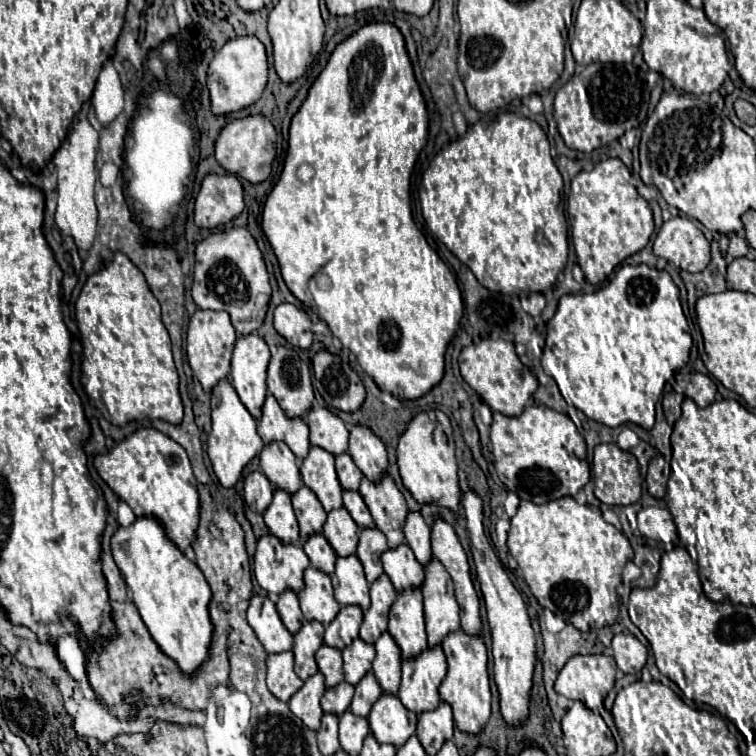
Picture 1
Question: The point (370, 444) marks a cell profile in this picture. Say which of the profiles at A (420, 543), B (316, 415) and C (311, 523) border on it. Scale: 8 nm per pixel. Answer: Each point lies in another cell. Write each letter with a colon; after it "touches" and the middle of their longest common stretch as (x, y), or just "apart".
A: apart
B: touches (348, 439)
C: apart

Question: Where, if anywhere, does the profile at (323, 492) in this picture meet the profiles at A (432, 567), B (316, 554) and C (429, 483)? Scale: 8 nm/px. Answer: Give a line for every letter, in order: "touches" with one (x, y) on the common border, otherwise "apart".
A: apart
B: apart
C: apart

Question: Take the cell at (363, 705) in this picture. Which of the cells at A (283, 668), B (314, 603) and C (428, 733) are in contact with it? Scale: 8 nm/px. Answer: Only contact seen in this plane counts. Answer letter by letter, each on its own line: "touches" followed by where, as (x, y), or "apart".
A: apart
B: apart
C: apart

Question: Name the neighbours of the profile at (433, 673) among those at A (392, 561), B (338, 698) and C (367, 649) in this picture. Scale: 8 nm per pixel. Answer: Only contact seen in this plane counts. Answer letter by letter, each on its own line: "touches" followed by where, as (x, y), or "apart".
A: apart
B: apart
C: apart

